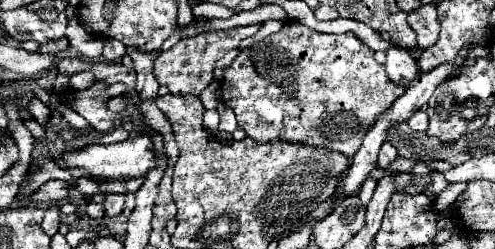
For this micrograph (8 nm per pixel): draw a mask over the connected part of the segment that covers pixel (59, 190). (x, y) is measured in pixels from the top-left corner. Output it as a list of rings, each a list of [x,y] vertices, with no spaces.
[[[48,181],[40,187],[40,193],[32,195],[32,199],[42,201],[42,203],[58,203],[68,197],[68,187],[70,185],[64,181]]]

